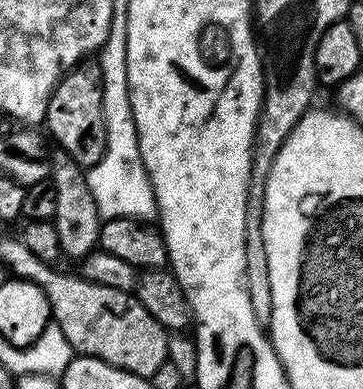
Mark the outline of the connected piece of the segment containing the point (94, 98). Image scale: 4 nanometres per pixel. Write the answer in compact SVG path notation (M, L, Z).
M86 60L78 62L72 70L68 70L66 74L61 75L61 81L54 88L53 95L51 95L47 104L44 125L49 126L50 136L57 141L56 145L72 156L82 168L94 166L105 155L105 117L101 107L102 100L100 61Z

